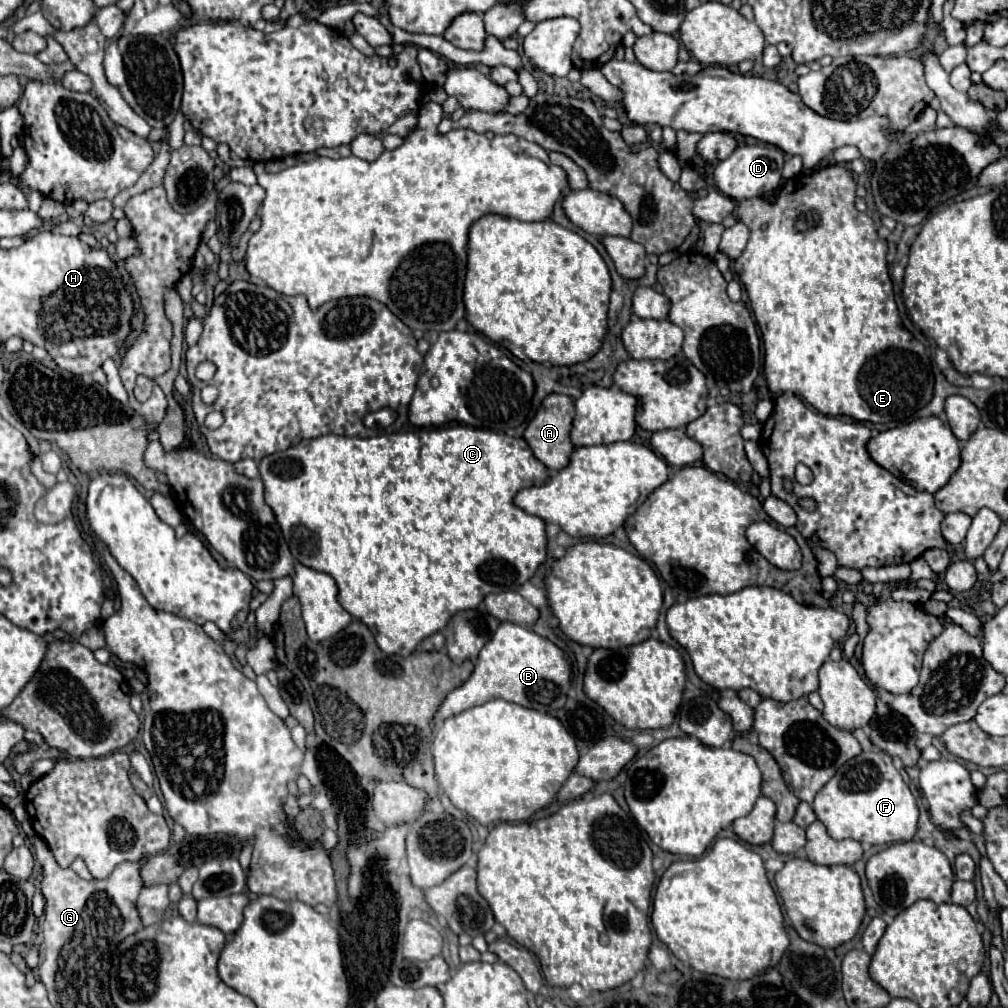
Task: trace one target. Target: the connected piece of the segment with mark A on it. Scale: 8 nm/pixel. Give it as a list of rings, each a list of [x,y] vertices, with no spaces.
[[[550,393],[542,405],[538,407],[534,419],[528,423],[526,431],[524,431],[524,439],[530,445],[534,457],[544,463],[550,471],[560,471],[562,467],[568,465],[568,457],[574,449],[572,441],[570,441],[570,427],[572,427],[572,419],[574,419],[574,403],[568,395],[558,395],[558,393]]]

